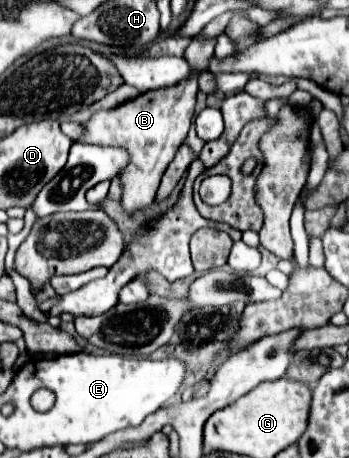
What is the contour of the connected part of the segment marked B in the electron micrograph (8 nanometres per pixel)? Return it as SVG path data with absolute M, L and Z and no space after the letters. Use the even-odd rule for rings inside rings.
M184 80L182 84L170 88L148 90L138 98L122 102L114 108L98 110L90 116L88 122L82 122L84 134L80 142L118 146L130 154L130 162L120 172L122 208L126 212L144 210L154 202L166 166L172 162L176 150L184 144L188 136L194 118L196 94L198 94L198 84L194 84L194 80Z

